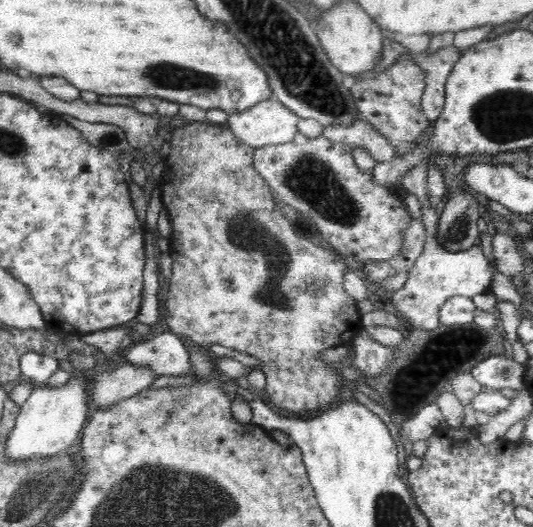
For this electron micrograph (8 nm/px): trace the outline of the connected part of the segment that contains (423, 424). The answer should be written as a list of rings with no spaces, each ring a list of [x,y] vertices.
[[[435,403],[418,411],[417,415],[402,423],[398,428],[399,436],[404,445],[409,442],[413,444],[431,438],[443,424],[443,414]]]

